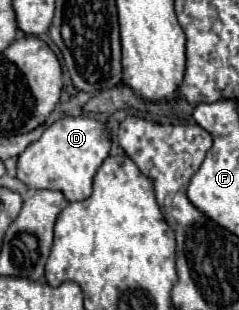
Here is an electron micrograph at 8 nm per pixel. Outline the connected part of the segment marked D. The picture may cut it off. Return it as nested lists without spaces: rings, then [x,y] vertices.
[[[66,117],[60,121],[54,121],[38,141],[26,147],[26,151],[18,157],[18,179],[28,187],[28,189],[54,189],[64,195],[66,201],[84,201],[92,193],[92,177],[96,169],[102,165],[102,161],[110,153],[110,135],[106,127],[90,117]]]

